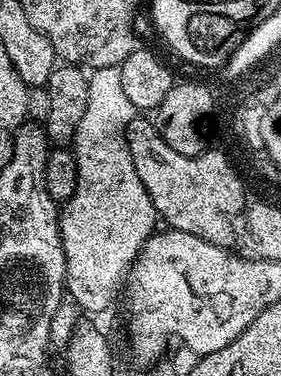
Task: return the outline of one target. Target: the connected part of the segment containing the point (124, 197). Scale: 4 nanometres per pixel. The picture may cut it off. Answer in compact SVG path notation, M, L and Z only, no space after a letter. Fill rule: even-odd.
M98 67L88 75L86 113L82 113L82 121L78 121L76 135L70 144L72 156L76 159L78 181L74 193L63 204L58 215L62 249L66 257L66 295L84 313L104 311L111 305L116 290L119 287L121 290L122 280L138 257L142 245L158 227L158 216L150 201L150 193L146 193L134 169L134 161L130 157L126 141L130 121L137 118L137 115L136 107L130 105L126 92L122 89L119 67Z

